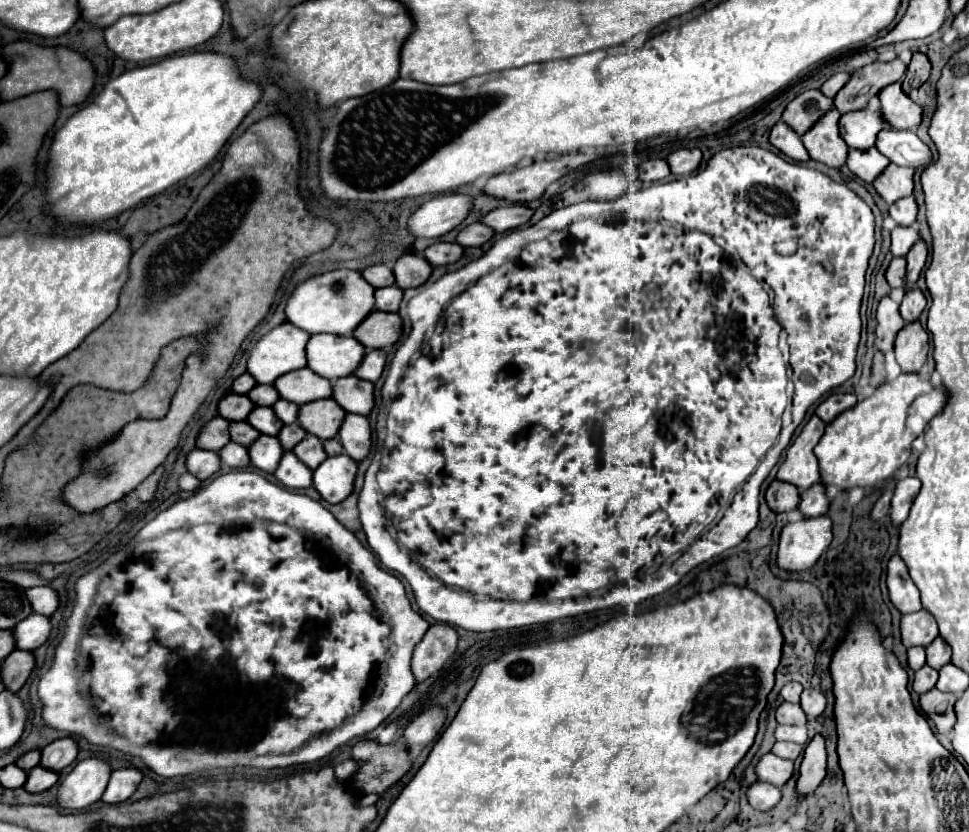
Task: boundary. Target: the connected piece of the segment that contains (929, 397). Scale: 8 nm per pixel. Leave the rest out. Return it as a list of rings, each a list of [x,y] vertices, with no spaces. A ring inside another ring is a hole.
[[[902,373],[898,379],[880,385],[874,395],[826,425],[826,431],[814,449],[814,455],[820,461],[820,483],[850,491],[852,487],[872,487],[878,481],[892,477],[896,469],[908,461],[912,441],[924,433],[928,421],[944,407],[946,397],[944,389],[936,389],[916,373]]]

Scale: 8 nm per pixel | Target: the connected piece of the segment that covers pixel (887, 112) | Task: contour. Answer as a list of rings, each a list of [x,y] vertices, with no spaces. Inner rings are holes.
[[[896,81],[878,93],[880,113],[894,129],[914,129],[922,121],[922,107],[916,105],[904,91],[902,83]]]

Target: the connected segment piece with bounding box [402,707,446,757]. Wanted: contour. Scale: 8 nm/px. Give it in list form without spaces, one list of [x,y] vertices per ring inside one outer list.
[[[430,707],[428,711],[420,713],[406,729],[402,735],[402,741],[408,749],[408,753],[414,757],[418,755],[430,741],[434,741],[444,725],[444,711],[440,707]]]

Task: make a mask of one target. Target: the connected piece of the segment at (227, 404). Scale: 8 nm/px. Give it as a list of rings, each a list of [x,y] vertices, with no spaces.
[[[226,393],[218,403],[218,415],[228,421],[244,421],[252,409],[252,401],[248,401],[246,395],[236,393]]]

